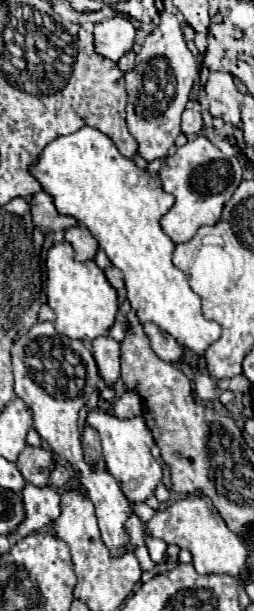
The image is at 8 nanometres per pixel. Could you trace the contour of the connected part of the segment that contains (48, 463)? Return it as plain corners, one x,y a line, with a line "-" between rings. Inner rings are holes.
27,445
17,459
17,467
27,483
43,487
49,485
49,473
55,467
55,455
49,449

